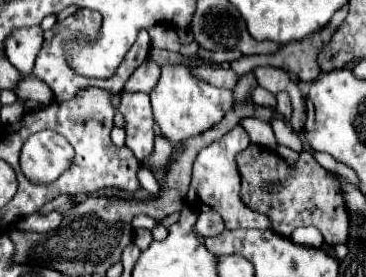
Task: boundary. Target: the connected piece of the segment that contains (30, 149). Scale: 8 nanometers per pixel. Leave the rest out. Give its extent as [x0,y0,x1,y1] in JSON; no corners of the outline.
[21,130,73,184]

